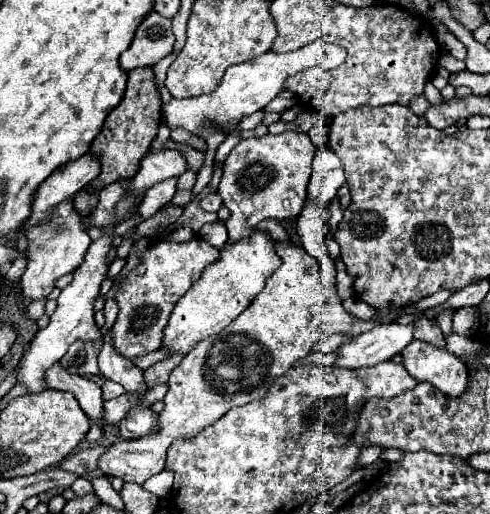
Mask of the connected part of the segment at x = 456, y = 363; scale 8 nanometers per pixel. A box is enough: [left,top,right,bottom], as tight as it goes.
[401,340,467,396]

